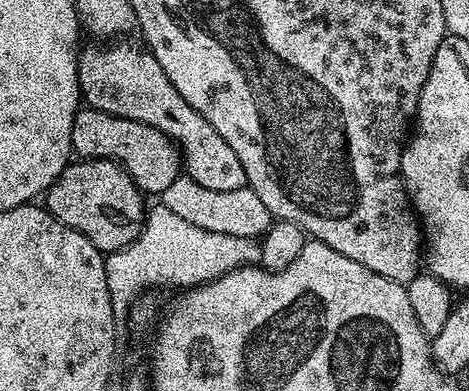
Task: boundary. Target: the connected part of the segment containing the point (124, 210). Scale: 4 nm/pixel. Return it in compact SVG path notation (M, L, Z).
M79 159L68 164L45 194L47 212L85 235L85 239L93 242L104 254L124 249L137 239L145 220L143 201L144 194L140 193L123 166L115 161L98 159Z

